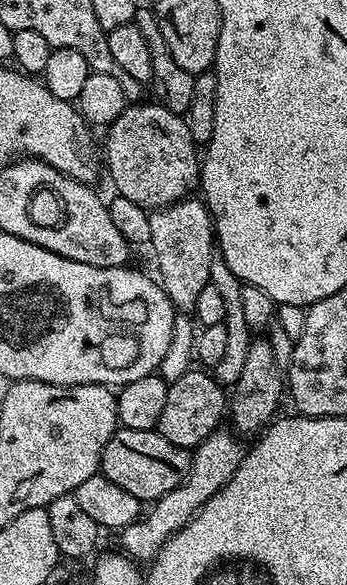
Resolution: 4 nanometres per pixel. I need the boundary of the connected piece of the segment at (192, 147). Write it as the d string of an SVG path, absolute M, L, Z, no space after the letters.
M132 103L106 129L107 132L107 172L111 175L114 191L120 196L137 202L137 206L148 210L168 208L178 200L188 199L191 192L201 184L201 152L189 134L186 119L180 113L169 110L163 104Z

